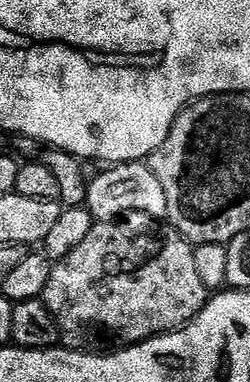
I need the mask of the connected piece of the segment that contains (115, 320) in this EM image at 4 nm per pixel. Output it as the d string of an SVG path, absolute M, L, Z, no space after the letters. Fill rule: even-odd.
M93 222L90 233L74 253L70 253L65 259L57 259L53 262L50 281L46 281L46 289L42 296L46 309L54 317L54 321L60 330L60 343L70 351L83 351L85 353L111 353L119 351L125 347L132 347L135 343L145 343L147 339L153 339L156 335L168 335L172 331L179 331L195 319L200 310L206 306L210 298L210 292L206 285L202 285L202 280L198 278L198 273L194 269L193 244L189 243L183 235L171 233L165 239L155 239L152 235L127 235L122 228L116 227L115 222L101 223Z

